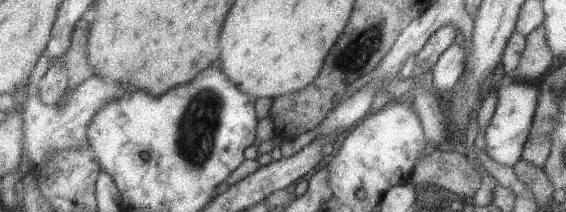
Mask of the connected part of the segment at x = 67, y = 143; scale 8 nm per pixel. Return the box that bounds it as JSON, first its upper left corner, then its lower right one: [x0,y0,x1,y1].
[22,48,135,168]

